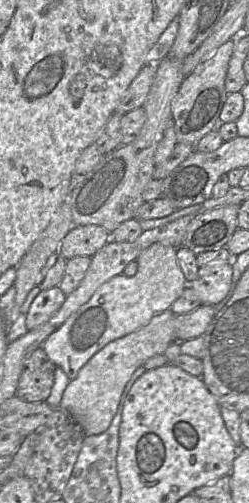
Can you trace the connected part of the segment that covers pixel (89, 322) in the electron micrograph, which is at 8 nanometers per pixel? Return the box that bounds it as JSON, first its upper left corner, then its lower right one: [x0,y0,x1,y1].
[42,243,188,380]

